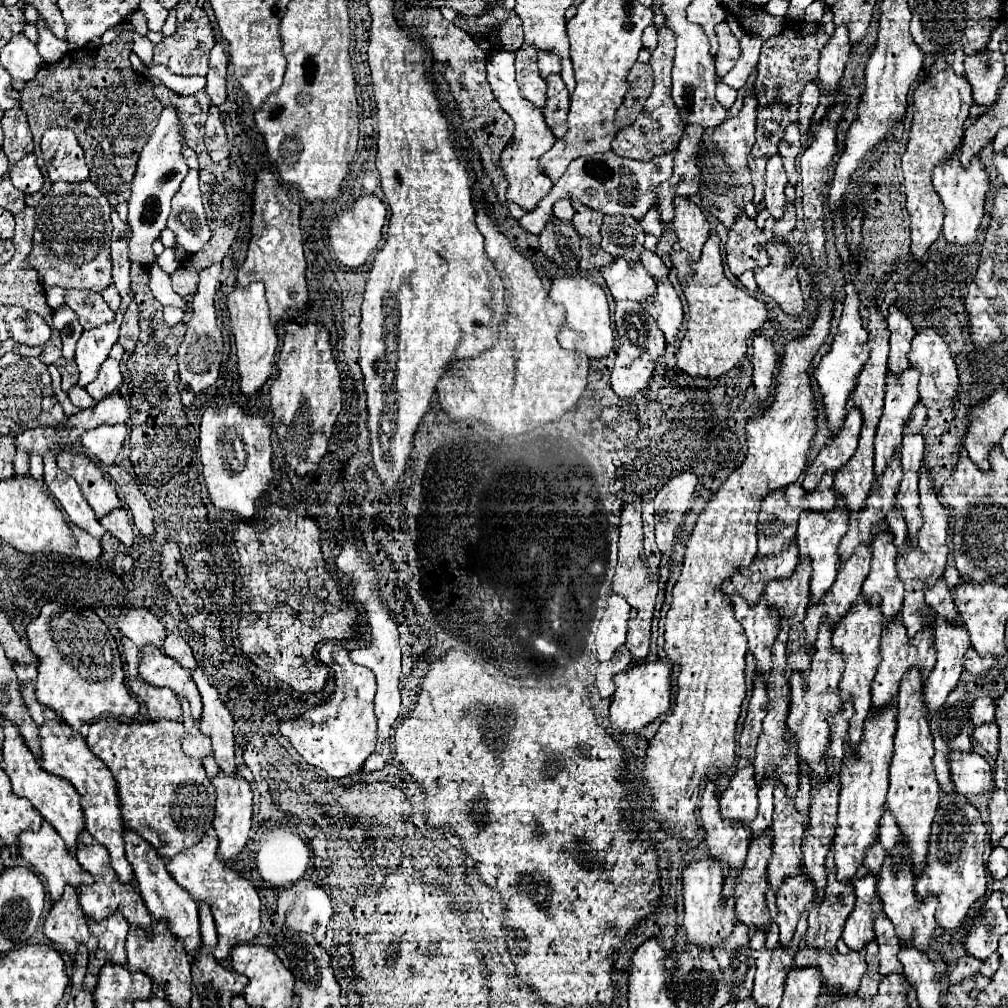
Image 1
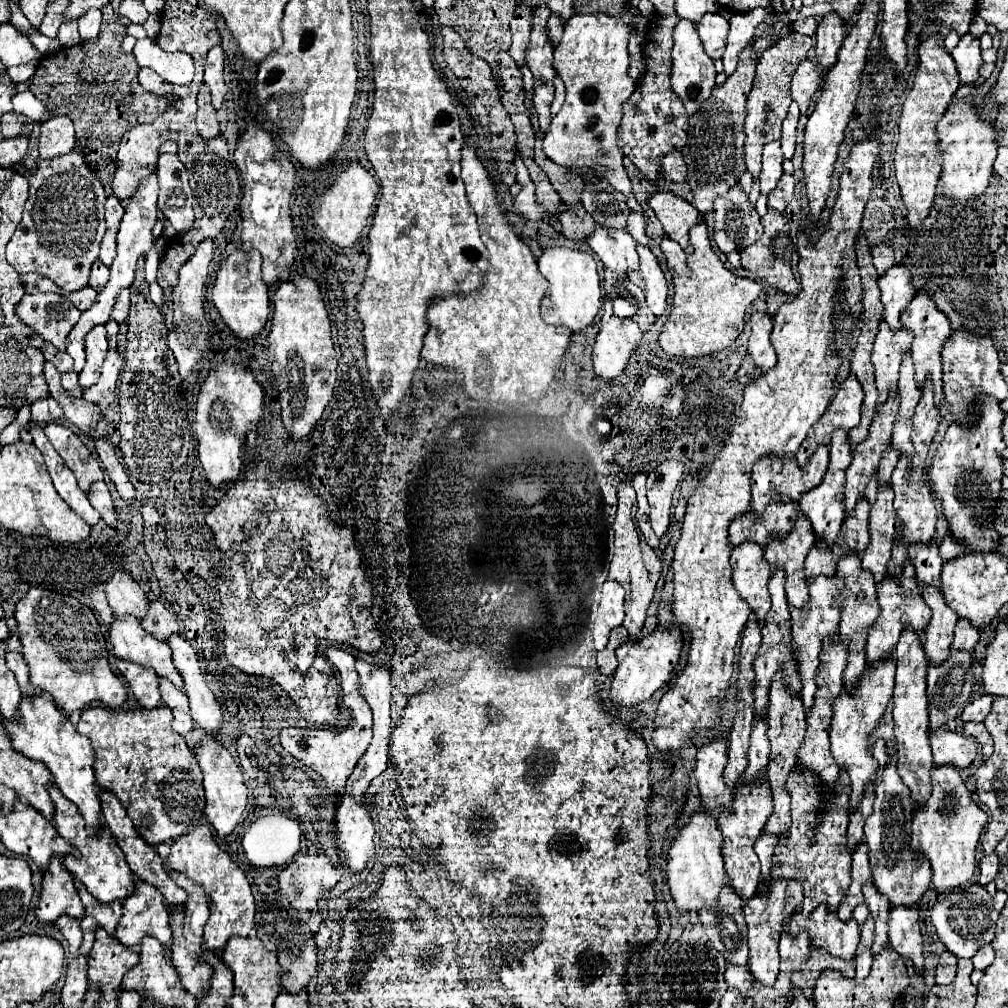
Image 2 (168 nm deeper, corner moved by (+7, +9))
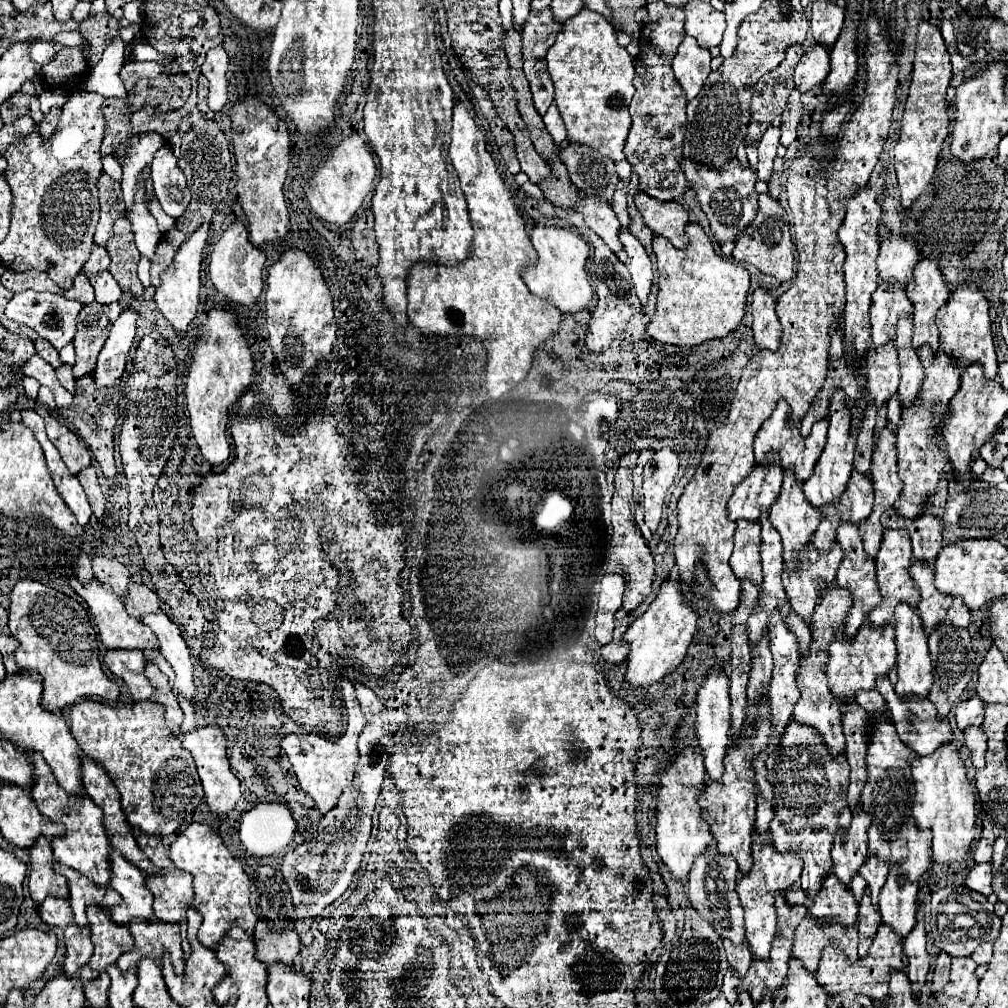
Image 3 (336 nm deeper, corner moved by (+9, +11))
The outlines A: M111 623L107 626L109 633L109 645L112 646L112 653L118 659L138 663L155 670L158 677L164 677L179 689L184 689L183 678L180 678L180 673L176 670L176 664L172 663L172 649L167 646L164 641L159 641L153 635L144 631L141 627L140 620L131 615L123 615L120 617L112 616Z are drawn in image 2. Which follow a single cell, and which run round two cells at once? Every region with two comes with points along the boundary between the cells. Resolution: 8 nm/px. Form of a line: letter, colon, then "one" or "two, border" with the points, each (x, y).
A: one

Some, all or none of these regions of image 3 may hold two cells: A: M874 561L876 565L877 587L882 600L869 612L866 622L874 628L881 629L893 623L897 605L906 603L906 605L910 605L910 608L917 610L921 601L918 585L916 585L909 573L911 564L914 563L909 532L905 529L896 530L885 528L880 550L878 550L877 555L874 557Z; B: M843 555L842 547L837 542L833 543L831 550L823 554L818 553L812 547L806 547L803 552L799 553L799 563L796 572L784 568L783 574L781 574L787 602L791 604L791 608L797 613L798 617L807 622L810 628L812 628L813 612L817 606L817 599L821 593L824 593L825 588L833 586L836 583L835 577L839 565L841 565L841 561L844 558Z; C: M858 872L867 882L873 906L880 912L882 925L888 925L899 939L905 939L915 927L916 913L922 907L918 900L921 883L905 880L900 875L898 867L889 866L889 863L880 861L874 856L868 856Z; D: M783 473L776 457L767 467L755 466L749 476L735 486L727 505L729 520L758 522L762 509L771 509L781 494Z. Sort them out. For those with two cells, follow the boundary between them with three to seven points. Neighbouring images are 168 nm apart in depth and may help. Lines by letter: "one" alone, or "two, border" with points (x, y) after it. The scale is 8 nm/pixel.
A: one
B: one
C: two, border (890, 866), (878, 893), (878, 907)
D: one

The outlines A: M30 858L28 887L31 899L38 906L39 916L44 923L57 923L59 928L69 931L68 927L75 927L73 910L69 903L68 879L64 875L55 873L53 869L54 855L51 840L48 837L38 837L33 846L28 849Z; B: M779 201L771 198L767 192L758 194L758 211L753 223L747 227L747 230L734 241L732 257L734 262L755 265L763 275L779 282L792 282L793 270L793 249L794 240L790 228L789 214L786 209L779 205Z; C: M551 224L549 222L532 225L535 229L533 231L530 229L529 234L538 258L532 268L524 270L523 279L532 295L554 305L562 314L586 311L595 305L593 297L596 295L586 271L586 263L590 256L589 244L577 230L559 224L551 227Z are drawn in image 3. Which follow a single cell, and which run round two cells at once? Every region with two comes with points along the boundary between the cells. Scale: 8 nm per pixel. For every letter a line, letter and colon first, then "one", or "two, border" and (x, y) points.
A: two, border (68, 900), (49, 895), (39, 906)
B: one
C: one

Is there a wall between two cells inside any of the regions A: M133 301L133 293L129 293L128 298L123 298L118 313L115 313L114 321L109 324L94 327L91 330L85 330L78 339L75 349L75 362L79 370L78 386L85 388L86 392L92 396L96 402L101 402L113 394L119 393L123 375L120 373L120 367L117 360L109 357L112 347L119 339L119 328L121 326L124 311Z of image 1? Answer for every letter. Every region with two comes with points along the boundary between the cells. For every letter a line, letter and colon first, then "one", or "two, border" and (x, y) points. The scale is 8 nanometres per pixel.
A: two, border (109, 357), (97, 372), (85, 387)

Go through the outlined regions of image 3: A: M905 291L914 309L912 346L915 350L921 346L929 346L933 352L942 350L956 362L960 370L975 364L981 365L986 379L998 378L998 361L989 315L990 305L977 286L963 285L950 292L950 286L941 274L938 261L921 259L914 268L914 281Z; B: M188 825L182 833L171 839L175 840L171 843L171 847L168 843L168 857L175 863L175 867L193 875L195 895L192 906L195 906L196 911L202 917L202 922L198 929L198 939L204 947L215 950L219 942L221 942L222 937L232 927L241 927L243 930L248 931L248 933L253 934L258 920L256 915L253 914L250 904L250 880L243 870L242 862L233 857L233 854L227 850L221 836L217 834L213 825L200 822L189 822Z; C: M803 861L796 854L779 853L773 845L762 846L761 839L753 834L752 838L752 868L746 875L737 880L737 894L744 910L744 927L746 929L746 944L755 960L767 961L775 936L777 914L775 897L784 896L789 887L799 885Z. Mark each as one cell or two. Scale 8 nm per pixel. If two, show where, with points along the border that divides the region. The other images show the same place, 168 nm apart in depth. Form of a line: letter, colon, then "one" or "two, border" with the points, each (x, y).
A: two, border (950, 292), (945, 304), (937, 311), (935, 316), (940, 349)
B: one
C: one

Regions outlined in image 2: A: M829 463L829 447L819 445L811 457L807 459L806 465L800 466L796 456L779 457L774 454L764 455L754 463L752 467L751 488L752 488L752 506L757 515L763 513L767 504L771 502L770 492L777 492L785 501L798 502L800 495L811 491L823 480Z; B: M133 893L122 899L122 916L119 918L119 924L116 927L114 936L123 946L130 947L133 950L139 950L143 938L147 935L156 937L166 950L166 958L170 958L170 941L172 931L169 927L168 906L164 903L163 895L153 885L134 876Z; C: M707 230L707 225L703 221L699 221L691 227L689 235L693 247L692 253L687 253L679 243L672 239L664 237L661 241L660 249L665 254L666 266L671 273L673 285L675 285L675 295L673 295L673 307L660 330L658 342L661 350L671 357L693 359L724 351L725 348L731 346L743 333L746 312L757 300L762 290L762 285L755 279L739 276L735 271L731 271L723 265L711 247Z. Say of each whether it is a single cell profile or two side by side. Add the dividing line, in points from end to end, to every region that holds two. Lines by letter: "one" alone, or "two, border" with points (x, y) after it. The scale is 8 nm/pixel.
A: one
B: one
C: one

